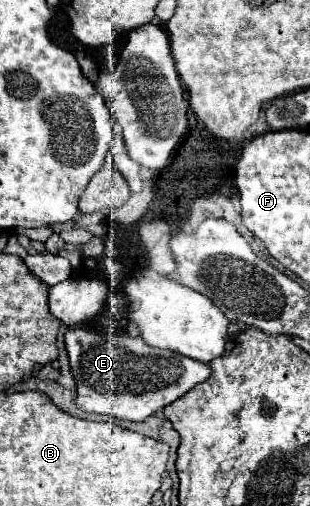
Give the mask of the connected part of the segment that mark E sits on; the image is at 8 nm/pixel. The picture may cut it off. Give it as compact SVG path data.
M82 324L70 326L66 332L64 342L70 370L76 380L74 400L84 412L142 422L210 376L208 364L198 364L196 360L186 360L174 352L150 348L142 344L140 338L130 338L124 330L117 330L114 335L102 336Z

